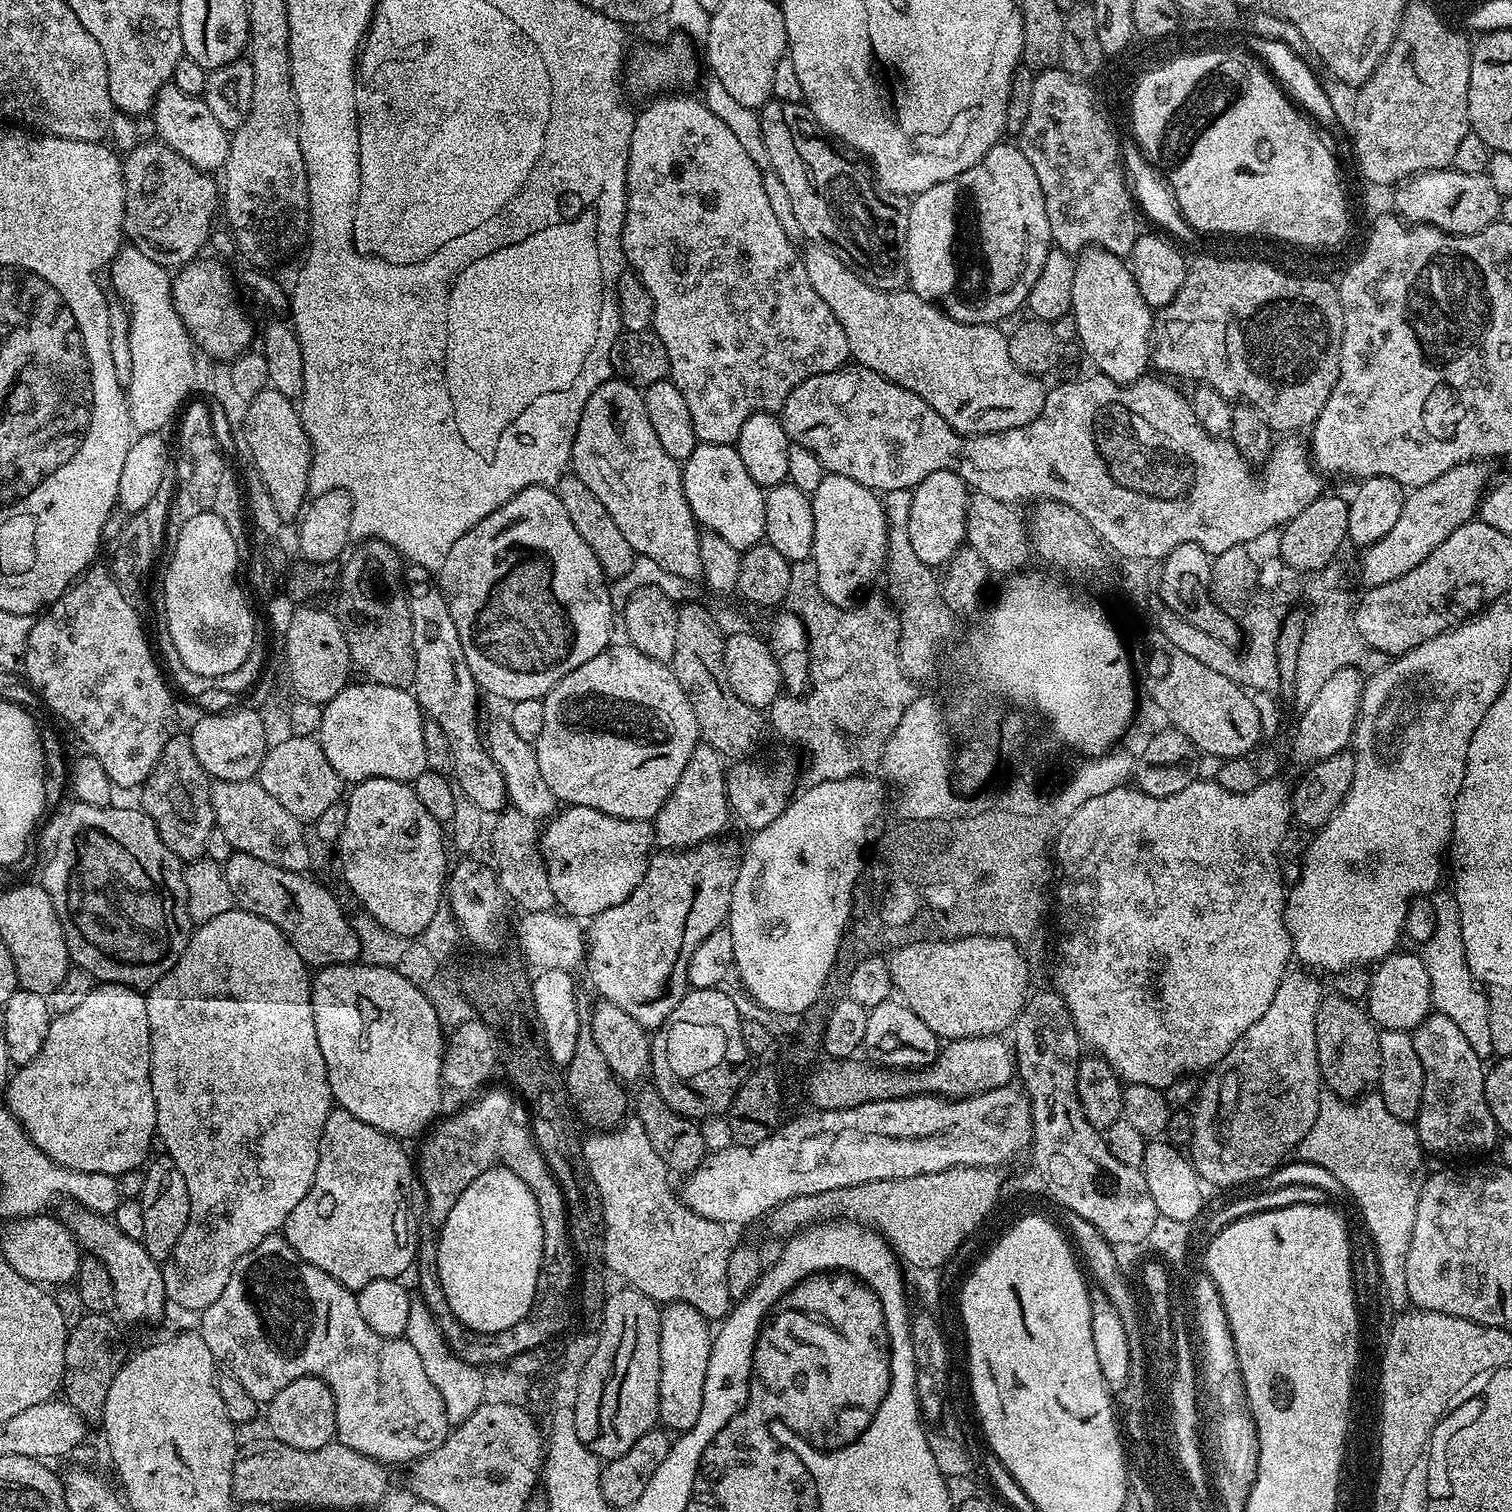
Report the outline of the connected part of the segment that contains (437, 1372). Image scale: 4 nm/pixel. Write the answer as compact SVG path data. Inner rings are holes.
M419 1298L413 1299L410 1306L410 1318L406 1321L403 1339L408 1340L410 1346L414 1346L414 1351L422 1358L426 1378L430 1378L430 1382L434 1382L438 1394L442 1394L442 1402L446 1406L446 1418L449 1425L455 1426L466 1422L466 1418L470 1418L484 1403L485 1373L477 1365L467 1364L462 1357L452 1355L452 1350L444 1341L444 1335L434 1314L430 1314L430 1310Z

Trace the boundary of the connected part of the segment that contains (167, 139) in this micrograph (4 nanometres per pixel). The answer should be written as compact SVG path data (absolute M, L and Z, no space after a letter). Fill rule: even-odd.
M171 82L163 84L157 92L150 113L157 126L156 135L166 146L170 146L182 158L205 170L223 169L228 157L230 134L222 126L218 126L218 118L206 106L199 96L182 94L178 86Z

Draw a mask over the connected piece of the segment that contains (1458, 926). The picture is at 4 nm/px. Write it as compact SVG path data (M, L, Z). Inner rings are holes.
M1437 895L1434 900L1434 934L1422 945L1422 957L1426 974L1430 974L1432 1006L1437 1013L1445 1015L1462 1030L1463 1036L1470 1042L1471 1049L1481 1058L1493 1055L1490 1042L1490 1016L1488 1014L1488 997L1476 985L1477 977L1468 969L1466 950L1462 942L1462 922L1458 906L1451 895Z

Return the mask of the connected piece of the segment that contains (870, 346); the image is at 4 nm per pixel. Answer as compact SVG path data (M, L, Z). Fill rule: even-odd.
M808 246L808 249L803 249L802 259L806 266L806 278L810 278L810 286L818 290L822 302L830 306L842 330L846 330L851 359L857 365L874 370L887 380L918 394L918 398L925 400L934 410L938 410L938 414L942 414L942 418L946 418L954 431L981 436L1026 426L1026 422L1038 418L1044 405L1045 385L1040 385L1041 381L1037 377L1018 370L1018 366L1010 362L1008 337L996 324L958 322L943 308L931 304L929 300L918 298L918 294L911 290L878 290L862 282L862 278L858 278L854 270L847 268L831 248Z

